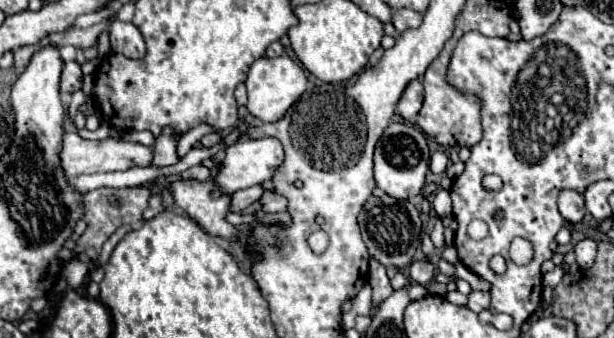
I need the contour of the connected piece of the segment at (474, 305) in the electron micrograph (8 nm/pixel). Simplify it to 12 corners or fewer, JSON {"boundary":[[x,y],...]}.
{"boundary":[[473,291],[469,309],[481,313],[491,305],[491,293]]}

